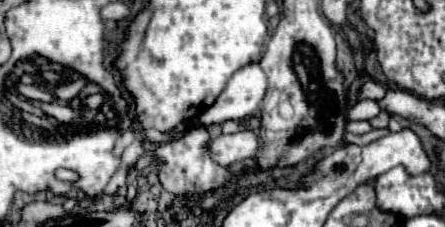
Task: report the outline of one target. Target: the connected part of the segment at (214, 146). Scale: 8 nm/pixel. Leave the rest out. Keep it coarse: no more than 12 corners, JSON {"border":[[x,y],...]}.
{"border":[[250,130],[220,134],[210,158],[230,166],[252,158],[258,138]]}

